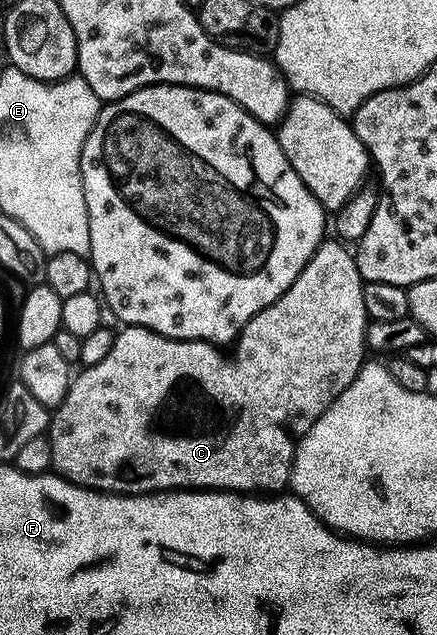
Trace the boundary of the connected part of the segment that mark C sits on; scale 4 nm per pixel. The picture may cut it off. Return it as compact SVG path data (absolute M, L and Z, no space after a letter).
M341 241L323 242L318 248L318 252L312 257L312 261L302 270L298 280L294 282L288 289L288 293L284 293L270 306L264 309L255 317L248 326L242 330L242 334L236 340L236 346L233 348L234 359L225 359L221 355L219 348L212 343L193 343L191 339L165 339L164 336L158 335L155 331L149 331L147 327L126 327L117 332L114 344L112 345L112 353L108 353L108 357L104 357L104 361L100 361L100 365L95 367L87 367L81 373L82 376L75 378L70 384L70 392L60 406L53 412L50 420L50 429L48 432L48 440L50 439L50 459L54 462L53 470L62 478L67 479L69 483L75 483L81 487L87 487L93 491L102 491L105 495L158 495L162 491L232 491L235 493L282 493L290 487L290 478L292 477L292 469L294 468L294 458L298 452L298 444L301 443L303 437L308 435L316 425L316 421L320 421L320 417L324 417L324 413L332 406L343 393L350 388L352 381L356 379L362 368L368 362L368 316L364 309L364 289L366 284L362 281L362 274L358 268L357 258L352 254L351 248Z

